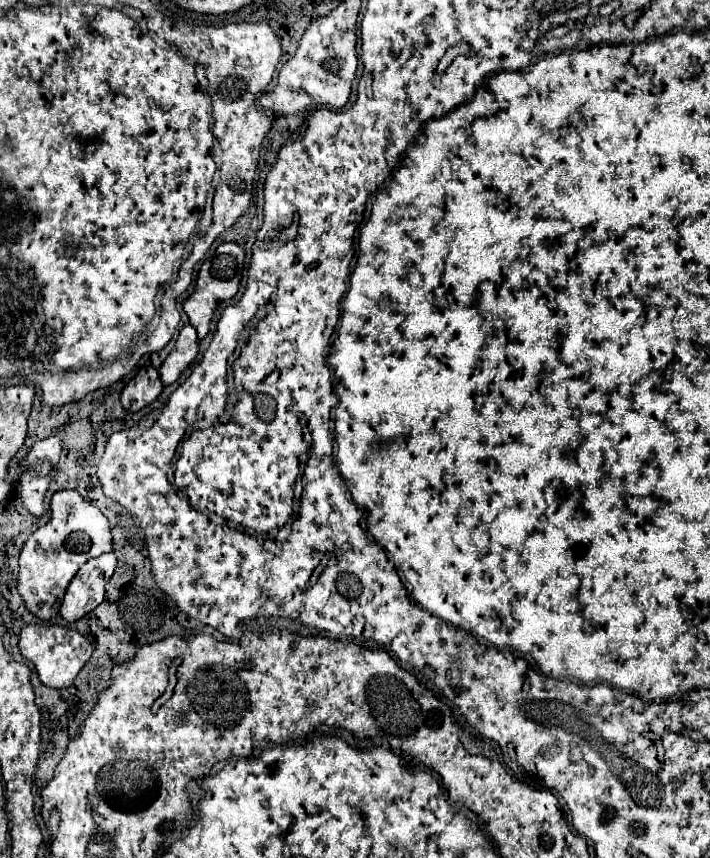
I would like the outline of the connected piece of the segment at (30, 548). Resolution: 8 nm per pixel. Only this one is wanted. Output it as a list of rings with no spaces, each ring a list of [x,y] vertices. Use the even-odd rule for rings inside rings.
[[[75,490],[55,492],[51,498],[51,518],[43,528],[37,528],[19,556],[17,592],[21,594],[27,610],[41,620],[57,616],[65,590],[77,570],[91,558],[111,552],[109,522],[103,512],[91,502],[83,500]]]

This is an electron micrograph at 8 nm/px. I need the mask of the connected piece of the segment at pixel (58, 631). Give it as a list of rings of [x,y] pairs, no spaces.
[[[35,624],[35,626],[25,626],[21,630],[19,650],[21,650],[25,660],[33,662],[33,666],[37,670],[37,676],[39,676],[39,680],[45,686],[61,690],[61,688],[69,688],[73,684],[73,680],[79,674],[79,670],[91,658],[93,646],[91,646],[91,642],[83,634],[79,634],[73,628]]]

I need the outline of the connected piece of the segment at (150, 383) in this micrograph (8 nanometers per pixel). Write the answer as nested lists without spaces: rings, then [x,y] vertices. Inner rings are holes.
[[[153,366],[141,368],[135,378],[123,388],[121,392],[121,404],[129,412],[137,412],[151,404],[163,390],[159,372]]]

